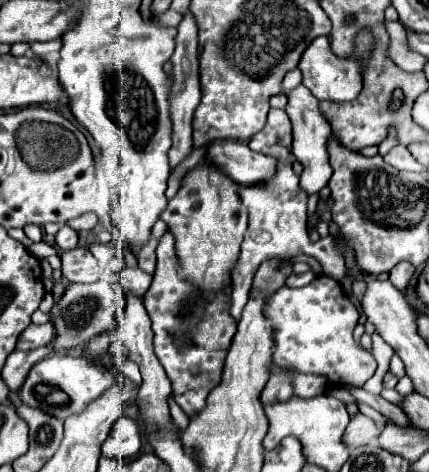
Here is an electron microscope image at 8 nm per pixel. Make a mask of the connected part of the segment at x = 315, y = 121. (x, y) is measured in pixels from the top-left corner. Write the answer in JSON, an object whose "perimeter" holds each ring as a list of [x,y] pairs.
{"perimeter":[[[299,85],[295,87],[293,91],[287,93],[287,115],[293,123],[293,155],[295,159],[303,165],[303,173],[301,173],[301,187],[307,191],[307,193],[319,193],[329,177],[331,177],[331,165],[329,165],[329,157],[327,157],[327,137],[331,133],[331,125],[329,121],[325,119],[321,107],[319,107],[319,101],[313,99],[311,91],[307,91],[307,87]]]}

